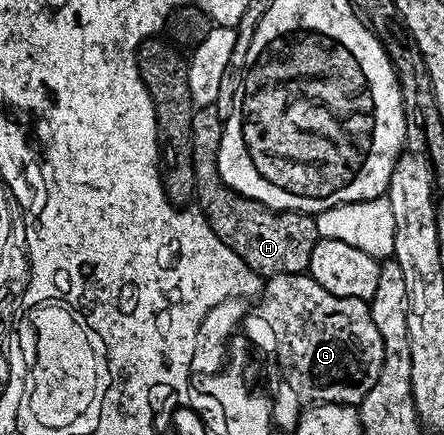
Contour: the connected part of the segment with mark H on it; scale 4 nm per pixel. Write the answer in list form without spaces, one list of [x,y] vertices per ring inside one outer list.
[[[200,106],[193,116],[193,176],[195,177],[195,198],[198,209],[209,220],[213,232],[254,274],[269,279],[275,274],[301,274],[307,270],[309,260],[313,256],[313,248],[319,243],[319,233],[314,217],[309,214],[299,214],[295,210],[270,210],[260,202],[241,196],[235,190],[230,190],[219,175],[219,149],[223,135],[223,121],[217,116],[214,106]]]

